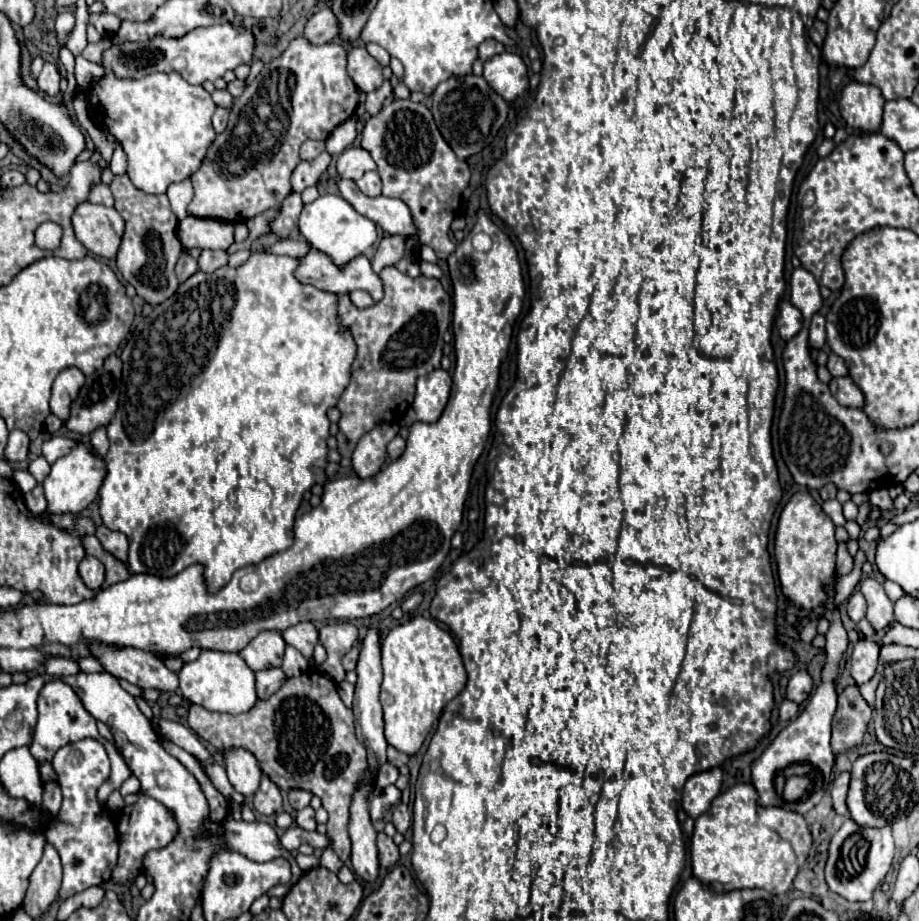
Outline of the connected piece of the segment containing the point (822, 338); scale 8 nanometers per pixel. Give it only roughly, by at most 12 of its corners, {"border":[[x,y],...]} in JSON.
{"border":[[812,316],[808,344],[822,348],[826,344],[824,316]]}

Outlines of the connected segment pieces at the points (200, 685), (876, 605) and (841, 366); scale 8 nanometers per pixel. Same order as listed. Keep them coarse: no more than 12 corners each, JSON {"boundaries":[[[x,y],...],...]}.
{"boundaries":[[[202,650],[178,672],[182,696],[212,712],[256,702],[240,654]],[[874,578],[860,584],[868,622],[882,632],[894,622],[894,604]],[[828,354],[826,368],[834,378],[848,376],[840,356]]]}

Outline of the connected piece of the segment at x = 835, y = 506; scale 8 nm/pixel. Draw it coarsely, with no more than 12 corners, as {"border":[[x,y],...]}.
{"border":[[838,500],[822,502],[822,510],[835,526],[844,526],[842,504]]}

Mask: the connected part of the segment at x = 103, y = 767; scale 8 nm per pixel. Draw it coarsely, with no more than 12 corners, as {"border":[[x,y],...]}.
{"border":[[98,740],[52,758],[62,808],[60,898],[110,880],[118,832],[96,792],[110,776]]}

